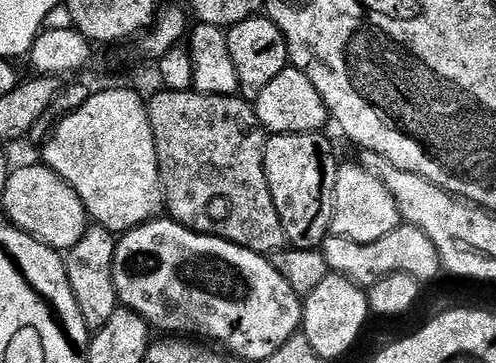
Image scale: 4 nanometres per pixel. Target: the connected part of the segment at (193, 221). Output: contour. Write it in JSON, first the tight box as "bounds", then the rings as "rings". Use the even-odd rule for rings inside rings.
{"bounds":[148,90,288,254],"rings":[[[158,90],[158,93],[154,97],[149,97],[148,111],[150,113],[152,134],[156,142],[158,172],[162,176],[164,208],[177,224],[183,224],[185,228],[191,228],[194,232],[203,232],[205,236],[215,236],[221,240],[227,240],[244,250],[252,250],[253,252],[269,254],[278,251],[280,248],[287,247],[288,237],[284,226],[280,222],[280,214],[276,214],[276,202],[272,198],[272,190],[266,177],[266,141],[268,133],[264,125],[260,122],[255,105],[251,101],[238,94],[233,96],[209,96],[197,90],[189,92]]]}

